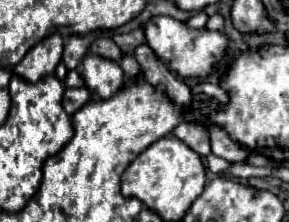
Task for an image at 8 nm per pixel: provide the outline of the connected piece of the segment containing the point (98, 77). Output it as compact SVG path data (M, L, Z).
M87 54L83 58L81 78L85 80L85 86L99 98L109 98L109 94L115 94L125 82L125 74L115 60L93 54Z

